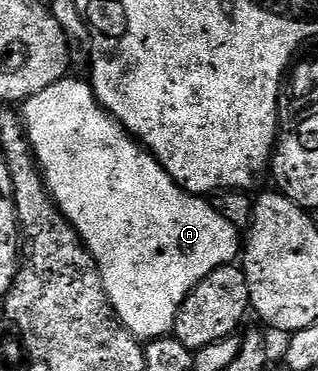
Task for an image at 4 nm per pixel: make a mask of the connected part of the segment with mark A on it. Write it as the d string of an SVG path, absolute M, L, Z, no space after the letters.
M66 80L56 82L51 88L28 98L23 104L23 110L25 110L25 114L23 113L25 133L29 135L29 143L33 146L33 155L37 157L37 165L40 166L42 174L45 175L45 186L49 189L50 196L53 197L53 203L60 208L64 218L73 225L77 235L84 242L85 249L89 251L89 255L96 262L97 269L101 272L103 288L107 292L109 302L113 305L117 318L138 340L152 340L172 335L179 308L185 303L190 292L204 278L211 276L211 272L238 261L239 255L243 250L242 235L231 224L227 224L227 220L223 220L223 216L219 216L219 212L213 207L212 201L208 197L187 193L153 159L153 155L136 138L132 137L129 131L124 130L120 122L116 122L106 112L93 94L92 85L88 81L72 82L72 80Z

